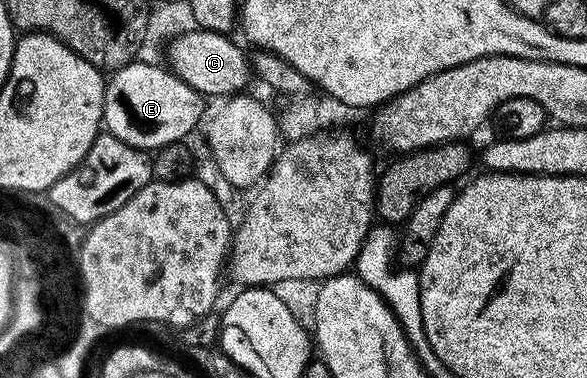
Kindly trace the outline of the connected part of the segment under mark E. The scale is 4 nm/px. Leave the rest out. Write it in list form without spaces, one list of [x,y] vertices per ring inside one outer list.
[[[134,60],[114,71],[106,81],[104,116],[106,133],[129,147],[153,152],[181,142],[200,122],[208,99],[158,63]]]

